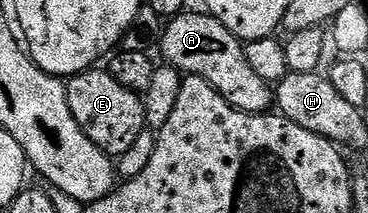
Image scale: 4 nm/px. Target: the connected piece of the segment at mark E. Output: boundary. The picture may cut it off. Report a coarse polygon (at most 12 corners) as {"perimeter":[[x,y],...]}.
{"perimeter":[[94,66],[68,77],[75,122],[110,158],[146,131],[145,106]]}

